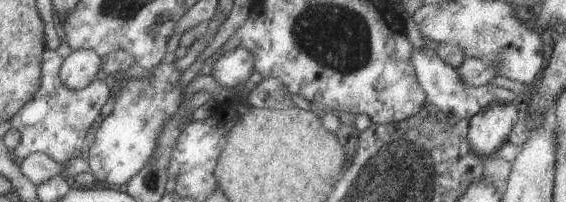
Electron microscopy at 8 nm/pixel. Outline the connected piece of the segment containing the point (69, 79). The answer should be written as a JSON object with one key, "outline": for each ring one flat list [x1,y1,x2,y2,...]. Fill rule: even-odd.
{"outline":[[93,49,75,51,66,58,62,68,62,77,65,84,73,90,83,90,91,86,104,69,104,56]]}

